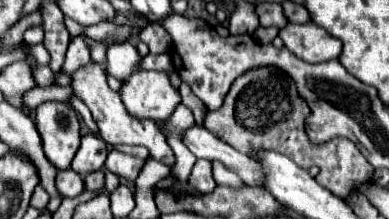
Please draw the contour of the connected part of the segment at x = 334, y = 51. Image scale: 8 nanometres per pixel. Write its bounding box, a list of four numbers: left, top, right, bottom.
[279,23,341,63]

